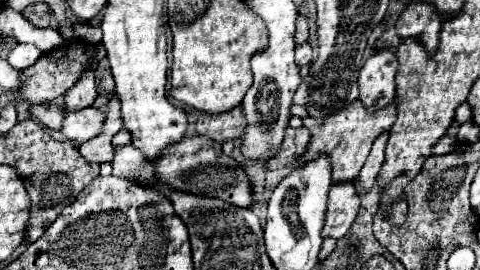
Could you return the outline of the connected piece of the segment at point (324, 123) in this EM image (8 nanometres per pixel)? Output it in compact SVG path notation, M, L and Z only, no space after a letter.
M357 100L353 102L351 106L343 108L341 112L337 114L331 114L327 118L323 118L321 122L315 120L315 118L309 118L307 112L305 112L305 106L293 106L293 114L303 118L305 126L309 128L309 132L313 134L313 140L309 142L309 150L305 150L305 156L301 156L301 160L297 160L297 164L303 164L305 160L313 160L313 156L317 156L317 152L329 152L329 158L331 158L331 168L333 168L333 182L351 182L359 176L367 156L369 156L369 150L373 146L373 140L391 128L391 124L395 122L395 116L397 116L397 102L389 104L387 108L383 108L381 112L375 112L371 114L369 110L363 108L363 104Z

